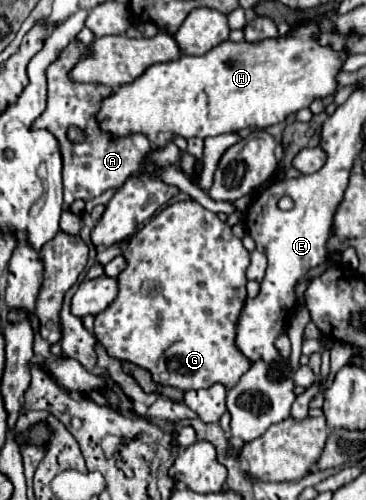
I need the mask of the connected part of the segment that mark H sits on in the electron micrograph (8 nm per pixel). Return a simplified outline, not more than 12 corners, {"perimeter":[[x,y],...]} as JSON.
{"perimeter":[[317,24],[153,64],[99,102],[113,138],[263,130],[337,90]]}

